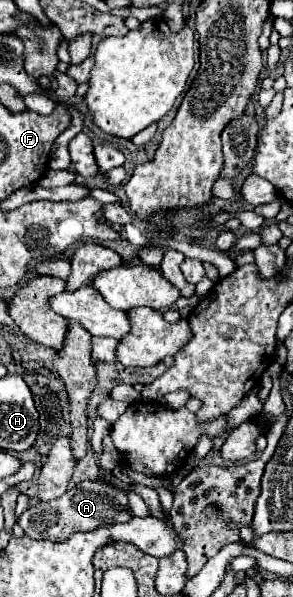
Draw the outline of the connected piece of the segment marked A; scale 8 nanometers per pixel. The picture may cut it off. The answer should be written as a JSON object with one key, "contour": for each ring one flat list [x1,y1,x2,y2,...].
{"contour":[[83,481,71,485,61,497,53,501,41,501,29,507,21,517,19,525,33,539,49,539,49,541,67,541,71,533,89,533,91,529,99,529,101,525,115,525,133,519,129,513,127,491,115,487,105,481]]}

